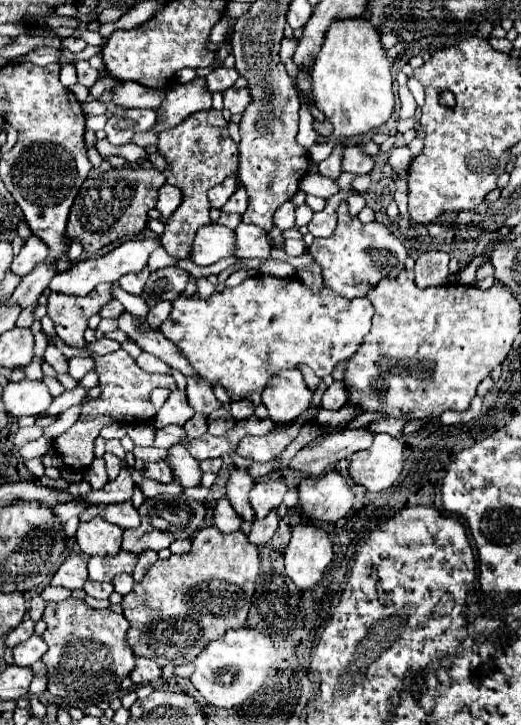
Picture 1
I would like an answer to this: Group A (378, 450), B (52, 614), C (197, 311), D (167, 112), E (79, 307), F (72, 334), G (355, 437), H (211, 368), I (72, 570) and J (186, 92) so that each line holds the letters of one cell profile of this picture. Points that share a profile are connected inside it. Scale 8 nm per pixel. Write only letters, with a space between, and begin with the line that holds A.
A
B
C H
D J
E F
G
I

